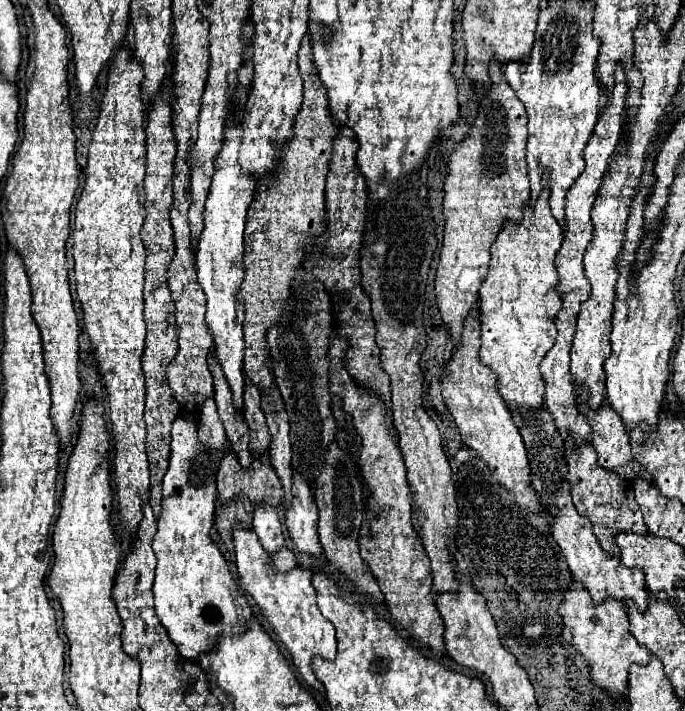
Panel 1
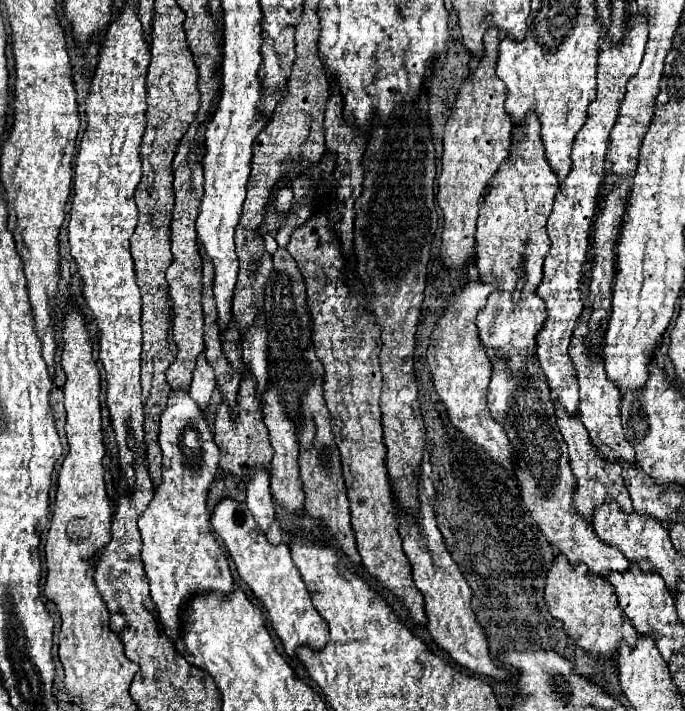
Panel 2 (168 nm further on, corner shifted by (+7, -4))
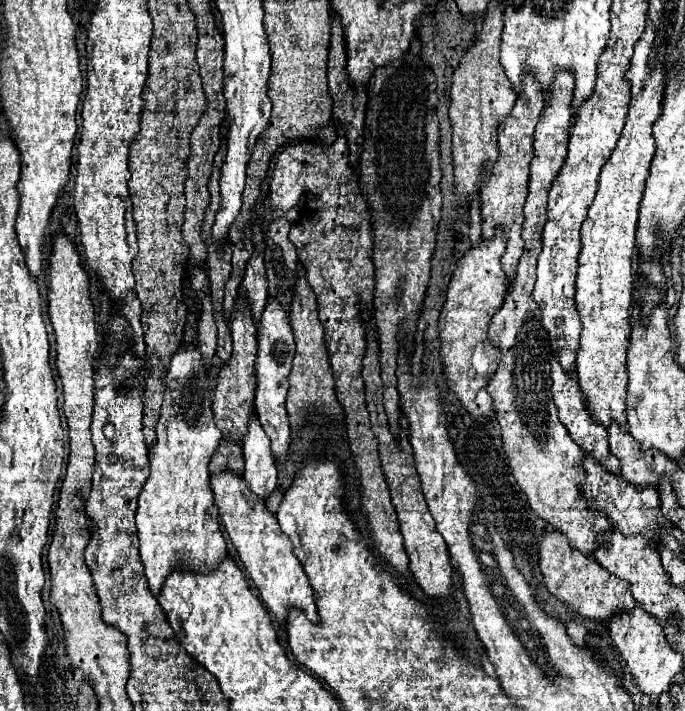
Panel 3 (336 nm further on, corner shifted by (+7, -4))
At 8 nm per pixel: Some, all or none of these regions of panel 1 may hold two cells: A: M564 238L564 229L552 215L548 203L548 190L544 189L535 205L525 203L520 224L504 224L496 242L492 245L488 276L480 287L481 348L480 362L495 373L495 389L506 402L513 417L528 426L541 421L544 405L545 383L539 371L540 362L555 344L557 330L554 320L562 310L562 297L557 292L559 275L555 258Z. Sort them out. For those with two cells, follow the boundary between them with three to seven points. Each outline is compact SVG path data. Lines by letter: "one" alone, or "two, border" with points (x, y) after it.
A: one

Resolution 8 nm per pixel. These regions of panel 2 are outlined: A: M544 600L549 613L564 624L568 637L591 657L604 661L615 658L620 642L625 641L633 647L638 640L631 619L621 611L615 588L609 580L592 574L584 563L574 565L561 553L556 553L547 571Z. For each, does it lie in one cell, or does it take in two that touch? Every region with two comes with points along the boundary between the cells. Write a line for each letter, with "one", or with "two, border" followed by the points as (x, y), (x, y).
A: one

